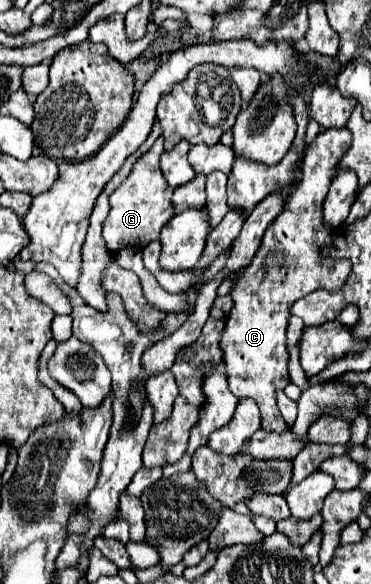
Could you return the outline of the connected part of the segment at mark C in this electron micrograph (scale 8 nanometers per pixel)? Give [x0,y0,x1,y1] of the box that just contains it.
[219,127,352,433]

